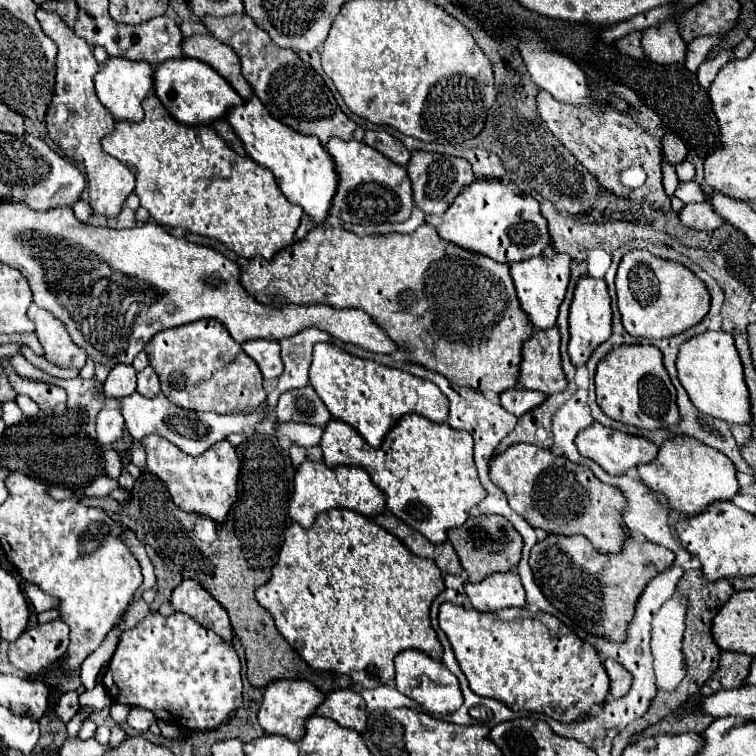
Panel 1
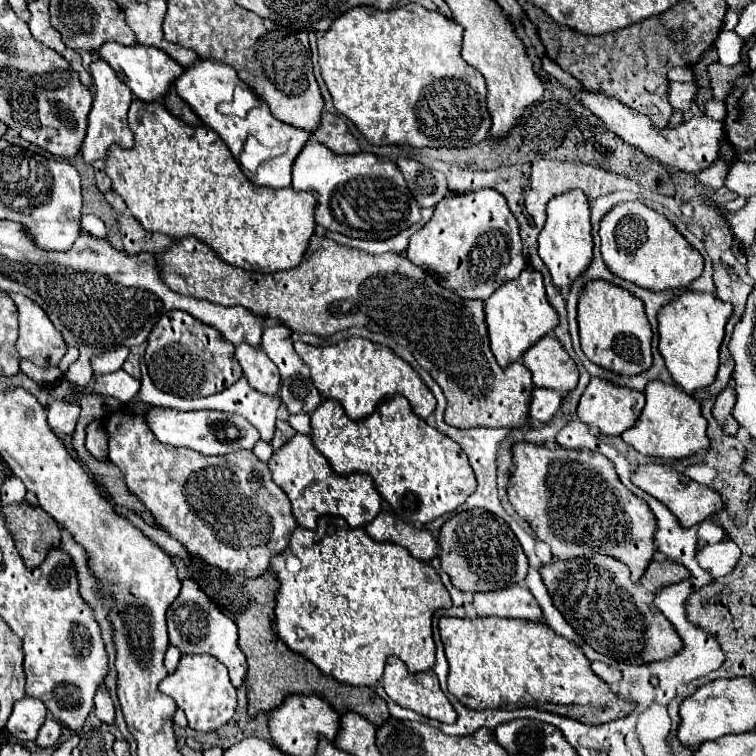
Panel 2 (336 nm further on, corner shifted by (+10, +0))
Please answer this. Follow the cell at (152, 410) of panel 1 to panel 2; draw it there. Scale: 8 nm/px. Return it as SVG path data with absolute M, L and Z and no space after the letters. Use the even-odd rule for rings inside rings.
M152 408L148 412L148 424L154 436L170 446L184 446L196 450L200 454L230 454L238 450L252 450L260 440L258 430L244 420L244 416L218 412L218 410L196 410L196 412L180 412L170 408Z

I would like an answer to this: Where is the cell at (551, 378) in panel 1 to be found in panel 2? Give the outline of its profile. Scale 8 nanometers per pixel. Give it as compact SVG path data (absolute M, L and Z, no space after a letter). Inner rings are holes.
M546 334L530 346L522 358L522 364L532 372L536 388L570 392L578 384L578 368L574 360L552 334Z

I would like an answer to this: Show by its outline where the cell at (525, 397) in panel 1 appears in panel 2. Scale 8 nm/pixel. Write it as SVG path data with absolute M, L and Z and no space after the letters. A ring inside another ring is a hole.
M534 388L532 402L530 402L530 416L540 422L550 422L562 406L562 396L554 390Z

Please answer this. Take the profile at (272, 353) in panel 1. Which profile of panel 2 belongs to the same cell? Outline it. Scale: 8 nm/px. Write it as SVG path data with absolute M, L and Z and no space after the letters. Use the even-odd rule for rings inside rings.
M240 344L236 346L234 352L236 360L240 362L244 376L248 378L248 384L268 396L276 396L278 388L280 388L280 374L276 364L260 350L248 344Z

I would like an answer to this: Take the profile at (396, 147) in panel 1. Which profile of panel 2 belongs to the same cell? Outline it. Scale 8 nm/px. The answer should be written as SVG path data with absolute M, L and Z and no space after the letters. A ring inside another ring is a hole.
M322 112L322 120L320 120L320 126L314 132L314 136L320 144L324 144L326 148L330 148L336 154L356 154L356 152L360 152L358 142L348 132L344 120L334 116L334 114Z

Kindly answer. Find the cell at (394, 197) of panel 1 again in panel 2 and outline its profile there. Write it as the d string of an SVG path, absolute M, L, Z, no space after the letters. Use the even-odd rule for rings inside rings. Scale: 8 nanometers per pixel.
M310 138L292 166L292 188L312 192L318 200L316 224L350 238L384 240L420 222L420 206L410 194L400 168L374 154L334 154Z

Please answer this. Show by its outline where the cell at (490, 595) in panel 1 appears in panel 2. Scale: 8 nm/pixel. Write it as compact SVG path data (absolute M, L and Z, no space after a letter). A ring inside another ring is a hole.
M512 586L508 590L478 592L474 594L474 606L478 616L500 616L500 618L522 618L540 622L542 608L530 590L522 586Z

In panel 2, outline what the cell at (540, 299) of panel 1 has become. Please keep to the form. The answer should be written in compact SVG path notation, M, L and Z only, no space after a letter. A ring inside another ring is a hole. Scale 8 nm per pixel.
M526 266L516 280L510 280L504 284L504 288L498 288L498 292L484 302L484 314L490 336L490 350L502 368L510 366L512 362L520 362L532 344L558 326L558 312L546 298L542 274L530 266Z

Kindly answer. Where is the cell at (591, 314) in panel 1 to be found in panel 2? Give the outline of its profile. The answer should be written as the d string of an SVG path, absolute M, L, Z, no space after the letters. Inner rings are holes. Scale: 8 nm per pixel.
M580 190L554 196L546 206L546 224L538 234L538 254L552 274L558 288L568 288L592 260L592 234L590 234L590 202Z

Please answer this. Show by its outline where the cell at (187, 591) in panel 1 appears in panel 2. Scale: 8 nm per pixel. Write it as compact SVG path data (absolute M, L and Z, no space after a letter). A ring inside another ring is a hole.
M186 578L182 582L182 590L180 590L178 598L166 612L166 620L168 620L170 644L176 646L180 650L180 654L210 654L210 656L214 656L228 668L232 684L236 688L242 686L246 672L248 672L248 662L246 662L246 656L242 654L242 650L238 648L236 624L232 618L224 616L212 600L208 600L208 596L200 590L200 586L192 578Z

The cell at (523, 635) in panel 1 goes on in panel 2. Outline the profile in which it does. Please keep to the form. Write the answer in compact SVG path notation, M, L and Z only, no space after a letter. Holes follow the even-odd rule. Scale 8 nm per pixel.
M440 618L440 636L444 642L446 658L450 664L448 674L448 690L468 708L486 710L486 708L520 708L530 706L538 710L560 712L562 716L576 718L582 724L604 724L608 720L600 720L600 712L594 708L610 708L610 720L622 718L636 708L636 702L624 700L610 690L590 668L590 660L584 656L578 644L558 636L544 622L526 622L526 620L508 620L508 618Z

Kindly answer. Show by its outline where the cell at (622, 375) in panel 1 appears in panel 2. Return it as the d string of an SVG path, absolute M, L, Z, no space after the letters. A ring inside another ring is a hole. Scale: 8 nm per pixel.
M606 280L588 282L578 294L578 324L584 354L598 366L618 374L638 374L652 366L652 330L640 298Z

